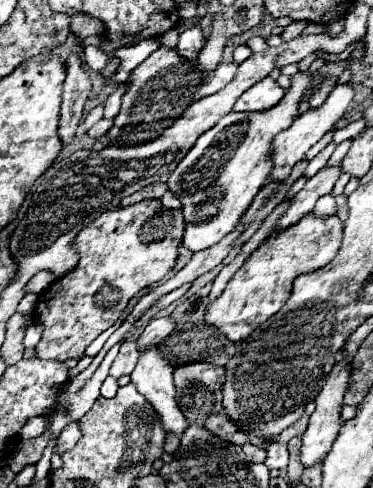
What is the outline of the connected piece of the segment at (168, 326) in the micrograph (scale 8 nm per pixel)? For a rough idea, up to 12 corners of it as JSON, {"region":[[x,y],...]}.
{"region":[[169,317],[151,319],[139,339],[137,351],[145,351],[167,337],[175,327]]}

